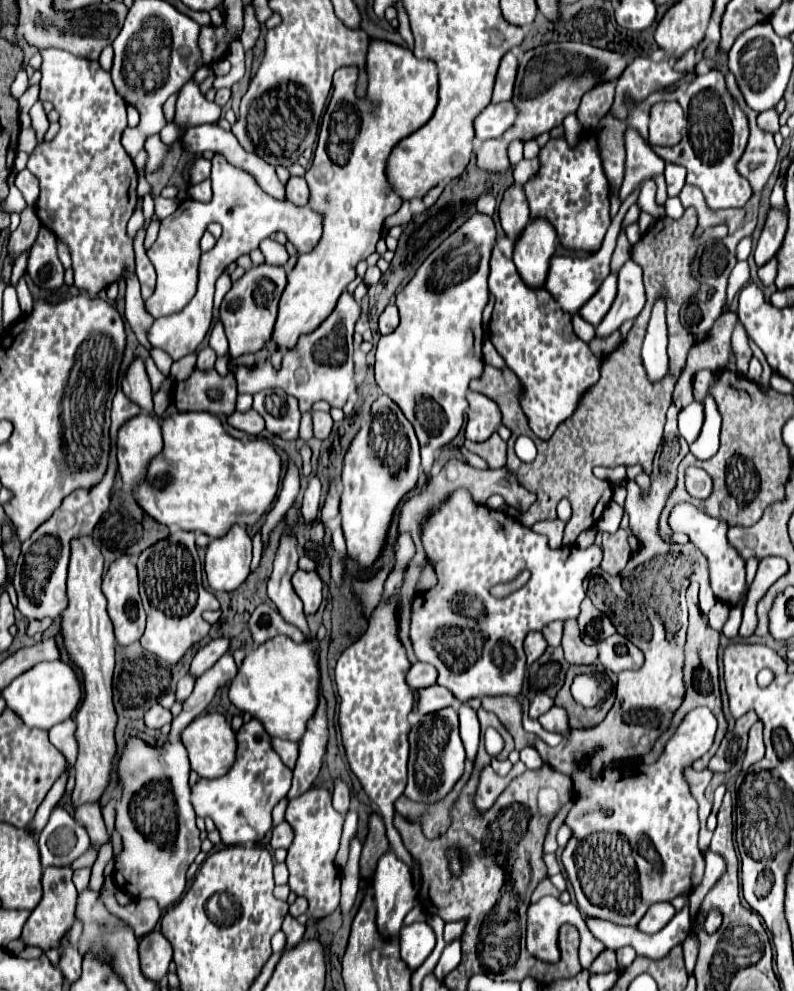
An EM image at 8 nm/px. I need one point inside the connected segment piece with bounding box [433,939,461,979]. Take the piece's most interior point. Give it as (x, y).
(449, 960)

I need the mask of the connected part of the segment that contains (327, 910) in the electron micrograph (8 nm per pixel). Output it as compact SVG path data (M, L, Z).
M313 787L301 797L289 801L285 821L293 827L295 839L289 847L287 867L289 867L289 887L297 895L307 897L309 909L307 913L315 919L331 915L339 907L339 869L333 865L333 857L339 849L341 829L343 829L343 815L339 815L331 805L331 793L323 787Z

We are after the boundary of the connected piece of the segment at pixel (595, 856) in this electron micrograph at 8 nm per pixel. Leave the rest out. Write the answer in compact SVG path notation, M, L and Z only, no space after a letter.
M697 707L687 713L677 733L665 745L665 751L657 763L645 765L637 761L629 765L617 765L601 775L589 775L585 771L575 775L575 793L579 793L579 801L575 801L575 807L565 819L565 823L573 829L573 837L561 855L561 863L567 869L569 881L575 889L581 913L593 919L607 919L615 925L635 927L653 903L689 895L699 887L705 873L705 855L697 845L699 805L691 793L685 769L711 749L715 731L715 715L707 707Z

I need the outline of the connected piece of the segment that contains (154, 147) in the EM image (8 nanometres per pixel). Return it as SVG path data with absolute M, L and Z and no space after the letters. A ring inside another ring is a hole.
M159 134L149 137L145 142L144 148L148 153L148 160L142 173L139 172L140 177L154 173L161 168L169 150L169 147L162 143Z

